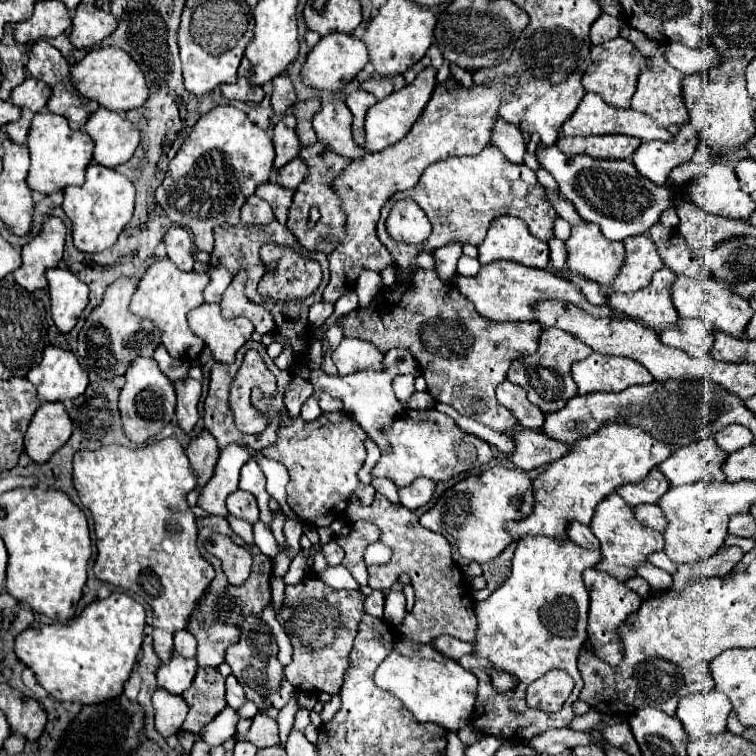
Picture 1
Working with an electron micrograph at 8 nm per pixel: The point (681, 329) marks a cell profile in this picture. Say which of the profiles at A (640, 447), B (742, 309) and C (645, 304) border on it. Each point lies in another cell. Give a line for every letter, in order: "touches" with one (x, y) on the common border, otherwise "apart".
A: apart
B: touches (699, 318)
C: touches (670, 326)

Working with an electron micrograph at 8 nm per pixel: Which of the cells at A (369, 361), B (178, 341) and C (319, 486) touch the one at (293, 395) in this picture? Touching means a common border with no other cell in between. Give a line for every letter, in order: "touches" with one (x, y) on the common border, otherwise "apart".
A: apart
B: apart
C: touches (291, 417)

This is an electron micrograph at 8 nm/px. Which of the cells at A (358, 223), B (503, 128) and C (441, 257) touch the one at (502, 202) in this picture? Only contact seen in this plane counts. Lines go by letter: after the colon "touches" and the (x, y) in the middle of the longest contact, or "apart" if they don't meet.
A: touches (436, 162)
B: touches (505, 156)
C: touches (447, 243)

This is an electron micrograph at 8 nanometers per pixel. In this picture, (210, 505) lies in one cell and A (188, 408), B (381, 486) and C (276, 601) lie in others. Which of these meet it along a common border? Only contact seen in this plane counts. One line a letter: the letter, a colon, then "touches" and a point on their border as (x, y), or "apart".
A: apart
B: apart
C: apart

